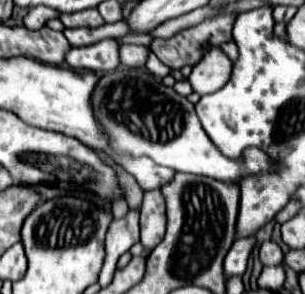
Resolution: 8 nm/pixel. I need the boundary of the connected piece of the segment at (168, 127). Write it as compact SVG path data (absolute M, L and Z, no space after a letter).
M118 68L104 74L94 90L92 106L100 124L108 130L116 152L148 156L162 166L174 168L176 172L190 172L222 182L240 182L240 178L246 174L272 168L272 160L258 148L246 150L242 162L234 162L220 154L208 134L202 130L194 104L142 68Z

